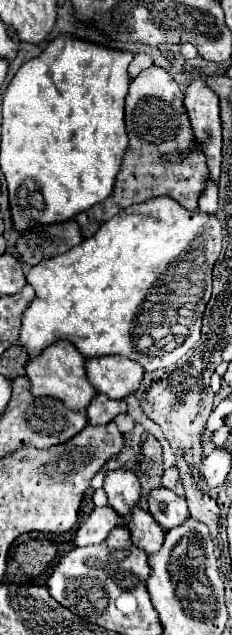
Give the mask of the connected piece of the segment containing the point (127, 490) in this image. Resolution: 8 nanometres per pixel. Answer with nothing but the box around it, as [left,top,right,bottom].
[104,469,142,523]

